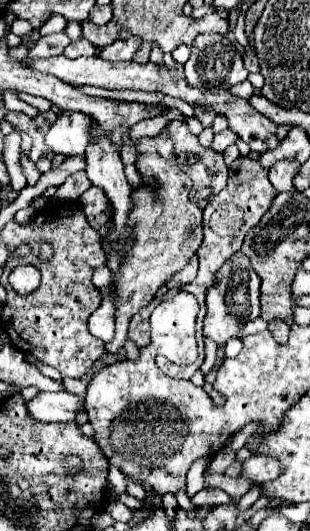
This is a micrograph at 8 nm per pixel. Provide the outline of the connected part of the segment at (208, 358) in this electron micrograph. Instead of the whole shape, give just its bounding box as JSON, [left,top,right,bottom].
[201,337,218,375]

